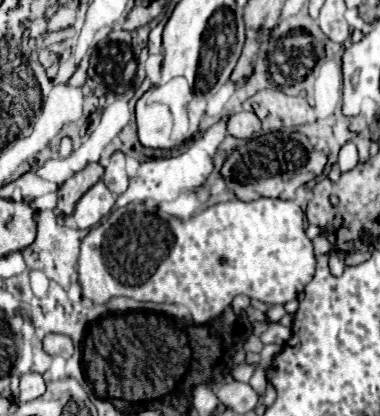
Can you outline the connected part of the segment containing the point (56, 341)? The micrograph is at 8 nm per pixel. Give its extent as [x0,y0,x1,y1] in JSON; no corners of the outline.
[42,334,72,358]

